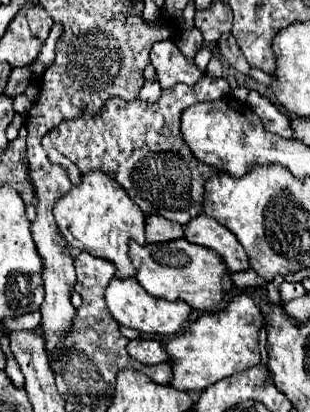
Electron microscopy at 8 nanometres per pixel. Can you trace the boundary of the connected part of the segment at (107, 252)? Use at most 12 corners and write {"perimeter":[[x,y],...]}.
{"perimeter":[[100,171],[54,205],[72,249],[134,277],[128,241],[144,245],[144,213]]}

